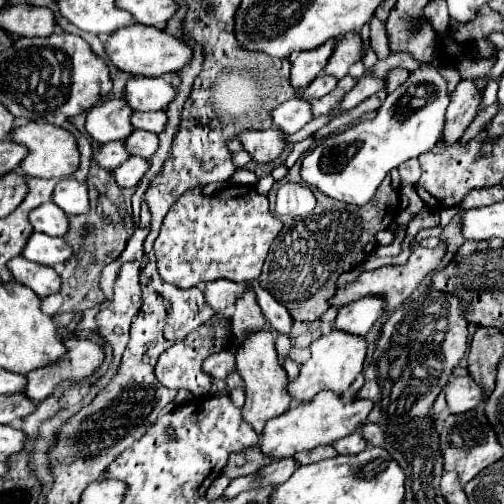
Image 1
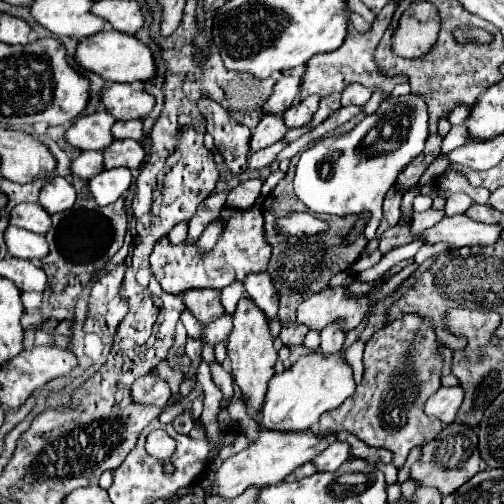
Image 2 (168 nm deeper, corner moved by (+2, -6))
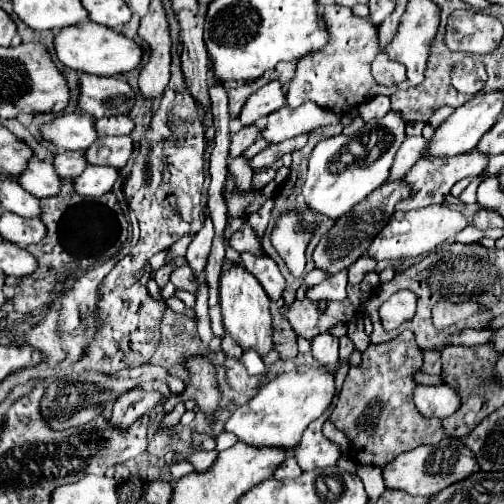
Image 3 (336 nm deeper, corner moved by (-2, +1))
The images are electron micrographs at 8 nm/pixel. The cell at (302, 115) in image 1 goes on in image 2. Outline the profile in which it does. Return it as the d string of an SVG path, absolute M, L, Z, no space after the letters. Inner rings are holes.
M265 114L265 116L259 120L259 124L255 126L255 130L253 130L253 136L251 136L251 140L249 140L249 148L251 148L253 152L257 152L257 150L261 150L261 148L267 148L267 146L275 144L277 140L281 140L281 138L285 136L285 132L287 132L287 128L285 128L281 116Z

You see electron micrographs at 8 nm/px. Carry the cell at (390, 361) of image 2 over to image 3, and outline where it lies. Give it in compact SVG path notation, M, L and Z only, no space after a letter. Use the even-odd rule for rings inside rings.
M405 329L391 341L371 343L361 363L349 369L329 421L351 439L355 461L383 467L409 449L437 445L443 439L441 419L423 417L413 403L413 389L417 387L413 377L421 367L423 351L415 343L413 331Z

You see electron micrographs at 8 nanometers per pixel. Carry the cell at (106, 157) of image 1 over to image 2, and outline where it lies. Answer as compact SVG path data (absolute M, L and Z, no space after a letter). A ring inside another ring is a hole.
M81 152L71 162L71 174L79 176L83 180L89 180L99 172L103 172L103 154L101 152Z

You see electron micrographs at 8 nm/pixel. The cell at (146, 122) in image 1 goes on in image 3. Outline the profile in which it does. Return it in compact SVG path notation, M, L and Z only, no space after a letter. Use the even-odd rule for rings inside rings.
M129 115L103 117L103 119L97 119L97 123L95 123L95 129L97 129L99 137L105 137L105 135L129 135L133 131L133 127L135 127L135 123L131 121Z

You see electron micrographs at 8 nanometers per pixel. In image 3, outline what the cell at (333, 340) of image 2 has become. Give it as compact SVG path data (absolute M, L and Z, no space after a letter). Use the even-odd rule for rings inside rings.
M329 331L319 333L311 341L311 353L317 359L317 363L323 367L337 363L337 351L339 351L339 339L335 335L331 335Z

